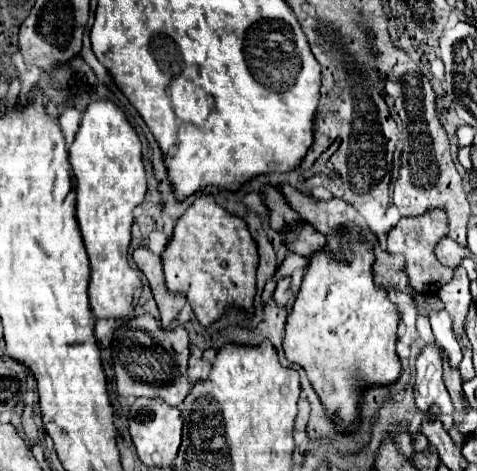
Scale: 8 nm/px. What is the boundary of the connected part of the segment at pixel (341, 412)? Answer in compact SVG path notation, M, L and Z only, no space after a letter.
M332 236L328 240L330 240L332 252L344 254L348 262L342 264L340 260L334 260L326 256L324 252L318 252L318 256L312 256L310 266L306 268L306 276L302 280L298 298L286 320L284 354L288 362L298 364L306 370L314 392L318 394L322 406L326 408L328 420L336 426L336 432L352 434L356 430L356 424L360 422L360 410L358 410L360 392L374 386L390 386L402 374L402 366L396 354L396 340L398 340L396 328L398 328L400 316L394 304L388 300L388 294L374 284L374 274L370 268L374 256L370 256L370 244L354 244L354 248L350 248L350 244L342 244L338 236Z

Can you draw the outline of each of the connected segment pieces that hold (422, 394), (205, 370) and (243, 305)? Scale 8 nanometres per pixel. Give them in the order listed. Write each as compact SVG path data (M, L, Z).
M424 346L416 360L416 404L426 412L432 404L438 404L444 414L452 414L454 406L442 380L442 350L440 346Z
M190 358L190 368L188 368L188 378L190 378L190 382L192 382L192 384L204 382L206 376L210 376L210 368L212 368L212 364L208 364L206 360Z
M200 196L178 220L172 240L162 254L166 286L172 294L184 294L192 304L196 320L208 328L220 320L230 306L254 312L258 252L246 224L228 214L216 200Z

